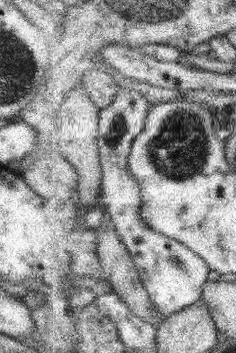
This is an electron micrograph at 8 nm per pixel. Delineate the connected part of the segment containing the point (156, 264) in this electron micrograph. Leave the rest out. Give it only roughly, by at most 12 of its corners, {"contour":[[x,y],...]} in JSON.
{"contour":[[120,88],[100,110],[98,202],[156,310],[202,298],[211,269],[139,214],[129,160],[154,105]]}

